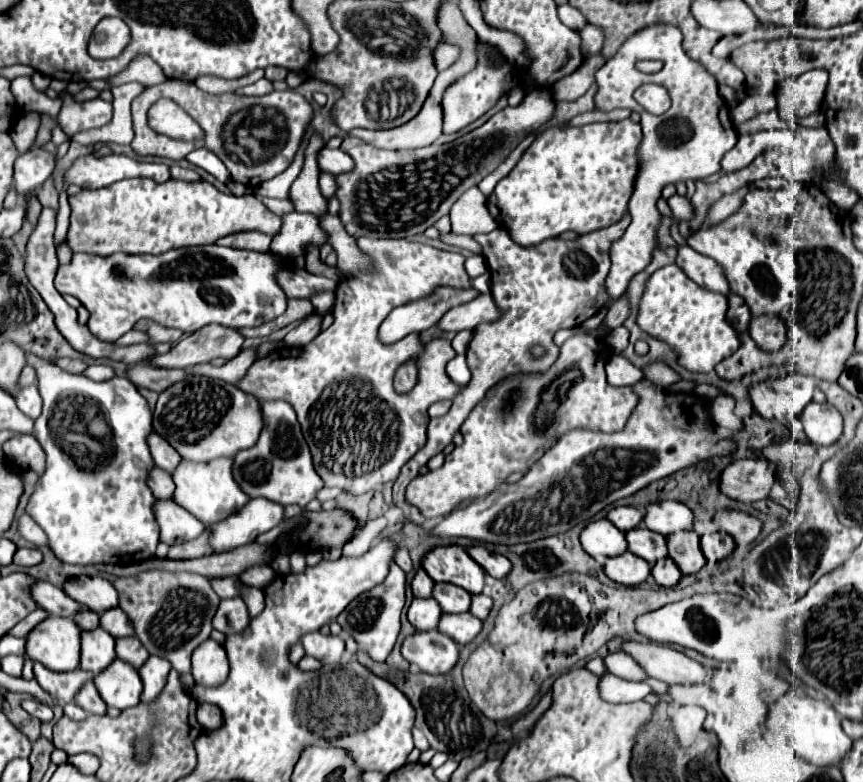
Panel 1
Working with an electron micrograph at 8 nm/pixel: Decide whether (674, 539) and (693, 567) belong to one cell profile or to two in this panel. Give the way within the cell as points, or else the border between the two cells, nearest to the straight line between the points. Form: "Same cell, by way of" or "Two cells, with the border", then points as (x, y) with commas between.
Same cell, by way of (678, 557)

